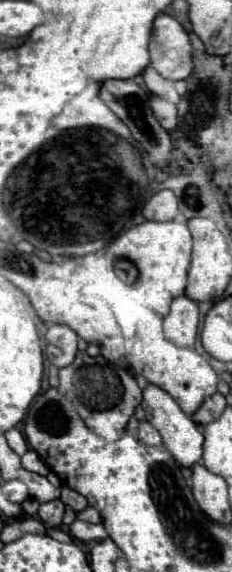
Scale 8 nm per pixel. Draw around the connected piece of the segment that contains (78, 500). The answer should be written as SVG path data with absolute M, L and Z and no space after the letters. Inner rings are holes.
M62 486L62 496L60 496L60 500L62 500L66 506L72 506L76 512L80 512L80 510L84 510L84 508L88 506L86 498L84 498L80 492L74 492L72 488L66 488L66 486Z

